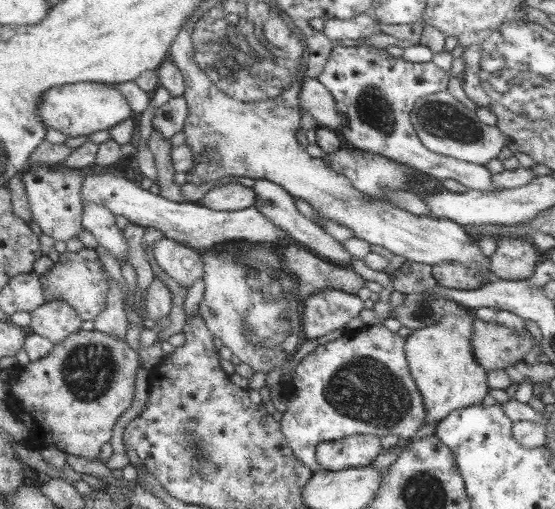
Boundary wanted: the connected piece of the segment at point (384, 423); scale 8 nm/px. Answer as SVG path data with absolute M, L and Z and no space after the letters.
M383 324L369 325L357 332L318 347L304 357L292 372L292 396L282 415L282 431L289 446L297 452L298 461L306 464L310 471L318 471L317 447L322 442L334 442L358 434L381 436L397 435L404 443L409 442L425 425L428 416L425 398L417 389L417 383L409 370L405 354L407 339L390 331Z

